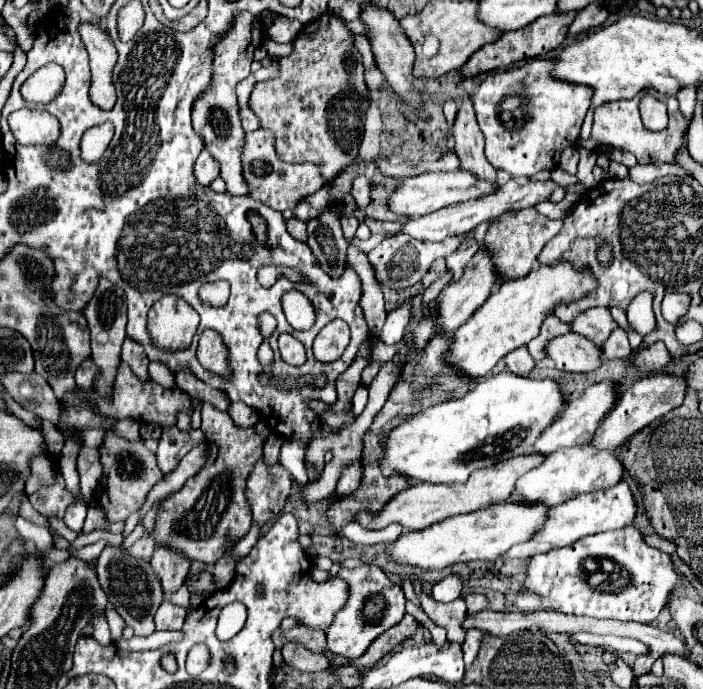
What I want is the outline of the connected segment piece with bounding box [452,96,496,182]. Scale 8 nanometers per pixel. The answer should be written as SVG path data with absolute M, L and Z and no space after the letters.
M464 96L460 102L452 136L454 136L454 150L462 162L462 168L472 170L478 178L490 178L494 182L496 170L484 156L484 136L478 128L470 96Z

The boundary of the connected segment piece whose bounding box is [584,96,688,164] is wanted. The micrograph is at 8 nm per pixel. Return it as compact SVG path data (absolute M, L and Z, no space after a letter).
M636 96L632 100L618 100L618 102L608 102L602 104L594 110L594 126L592 126L592 136L588 142L584 142L584 148L596 150L596 144L610 144L612 148L620 148L620 150L628 150L632 152L640 164L650 164L650 162L674 162L674 154L682 142L682 134L686 132L686 120L680 114L678 108L678 100L676 98L664 98L666 106L668 106L668 128L660 130L660 132L650 132L644 124L642 124L642 116L640 116L640 100L644 96Z

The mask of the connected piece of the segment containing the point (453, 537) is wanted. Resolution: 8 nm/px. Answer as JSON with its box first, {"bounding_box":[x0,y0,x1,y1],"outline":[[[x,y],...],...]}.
{"bounding_box":[388,502,550,568],"outline":[[[502,502],[484,510],[446,518],[444,522],[436,522],[418,532],[402,532],[400,538],[390,546],[388,554],[398,564],[414,564],[420,568],[446,568],[454,562],[468,560],[498,560],[514,544],[528,542],[532,536],[536,536],[548,520],[548,510],[550,506],[546,504]]]}

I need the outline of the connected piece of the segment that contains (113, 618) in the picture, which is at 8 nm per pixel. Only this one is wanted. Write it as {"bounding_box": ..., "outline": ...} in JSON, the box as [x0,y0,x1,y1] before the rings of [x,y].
{"bounding_box":[106,609,126,642],"outline":[[[114,609],[107,610],[106,617],[112,639],[114,642],[117,642],[122,637],[123,630],[126,627],[125,621]]]}

